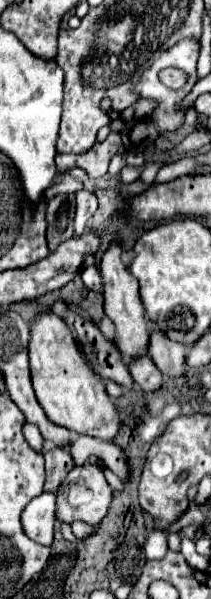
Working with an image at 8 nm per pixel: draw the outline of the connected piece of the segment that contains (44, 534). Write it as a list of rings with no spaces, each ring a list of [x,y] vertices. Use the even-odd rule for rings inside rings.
[[[43,492],[41,496],[33,498],[21,516],[23,532],[43,544],[49,546],[53,542],[53,528],[55,528],[55,494]]]

